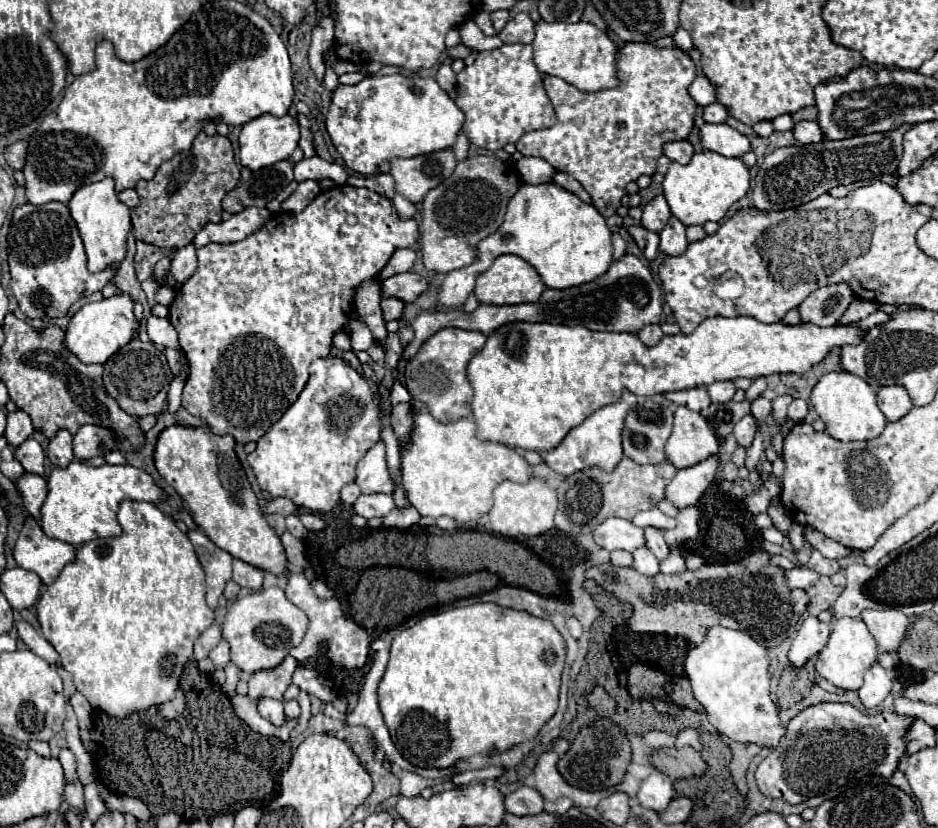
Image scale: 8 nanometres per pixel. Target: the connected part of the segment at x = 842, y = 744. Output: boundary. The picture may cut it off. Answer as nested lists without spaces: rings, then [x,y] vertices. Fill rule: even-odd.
[[[815,704],[799,712],[789,724],[779,746],[759,764],[757,786],[767,798],[781,798],[801,804],[811,796],[827,794],[847,784],[851,778],[877,774],[891,778],[901,758],[907,754],[905,732],[915,722],[913,716],[895,712],[863,714],[851,704]]]

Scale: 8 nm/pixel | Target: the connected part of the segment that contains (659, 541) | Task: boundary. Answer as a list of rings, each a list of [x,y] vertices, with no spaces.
[[[645,528],[645,540],[647,540],[647,548],[659,558],[659,560],[665,560],[669,556],[669,546],[665,544],[665,538],[663,538],[663,532],[657,530],[657,528]]]

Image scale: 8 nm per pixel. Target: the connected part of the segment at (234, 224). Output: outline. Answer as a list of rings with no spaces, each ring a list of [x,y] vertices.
[[[245,208],[239,214],[233,214],[229,220],[219,222],[219,224],[207,224],[197,236],[195,236],[195,246],[201,248],[209,242],[239,242],[247,238],[249,234],[257,232],[267,220],[269,220],[269,210],[267,208]]]

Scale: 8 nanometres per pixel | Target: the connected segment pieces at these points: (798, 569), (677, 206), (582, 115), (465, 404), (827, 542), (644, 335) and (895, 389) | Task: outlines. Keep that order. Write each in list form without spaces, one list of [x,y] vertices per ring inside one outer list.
[[[795,566],[791,570],[785,570],[785,584],[791,590],[795,590],[795,588],[807,590],[813,584],[817,584],[817,580],[819,580],[819,574],[813,572],[811,568],[805,568],[805,566]]]
[[[697,152],[693,154],[687,166],[671,162],[665,180],[663,180],[663,196],[669,204],[669,210],[675,218],[679,218],[685,226],[705,222],[719,222],[727,210],[741,200],[749,190],[749,168],[739,158],[725,158],[717,152]]]
[[[625,44],[623,48],[617,50],[617,58],[615,58],[615,66],[617,66],[617,78],[619,78],[619,84],[615,88],[605,88],[605,90],[599,90],[599,92],[579,92],[573,84],[557,78],[557,76],[545,76],[543,78],[543,84],[545,84],[545,90],[547,90],[547,96],[553,100],[553,106],[555,106],[555,112],[557,112],[557,124],[553,128],[547,128],[547,130],[535,130],[533,134],[525,134],[515,146],[517,150],[523,154],[523,156],[537,156],[537,158],[543,158],[547,160],[555,170],[559,172],[567,172],[571,174],[575,180],[581,182],[581,186],[591,194],[593,198],[593,206],[599,210],[601,216],[613,216],[615,210],[619,208],[621,204],[621,198],[625,196],[625,186],[629,182],[635,182],[641,174],[647,174],[647,176],[653,176],[655,174],[655,164],[657,164],[657,158],[663,154],[663,144],[665,142],[675,142],[675,140],[685,140],[693,128],[693,118],[695,118],[695,112],[697,112],[697,102],[689,96],[689,86],[691,82],[697,78],[697,72],[695,72],[695,64],[693,60],[689,58],[689,54],[685,54],[683,50],[679,48],[657,48],[657,46],[651,46],[651,44]]]
[[[445,328],[433,334],[415,354],[415,358],[407,362],[405,386],[413,398],[425,404],[425,410],[431,416],[435,416],[435,420],[445,424],[451,420],[467,418],[471,414],[473,388],[467,380],[467,364],[473,358],[473,354],[477,354],[483,348],[485,340],[487,336],[483,336],[483,332]]]
[[[811,526],[805,528],[805,540],[811,542],[811,544],[813,544],[825,558],[833,558],[833,560],[837,560],[837,558],[841,558],[841,556],[855,556],[855,558],[861,556],[861,552],[847,550],[843,544],[831,540],[831,538],[827,538],[827,536],[823,536],[817,528],[811,528]]]
[[[651,324],[651,326],[645,326],[637,336],[645,346],[655,346],[661,340],[663,332],[661,332],[661,328],[657,324]]]
[[[885,386],[877,392],[877,406],[885,414],[887,422],[895,422],[913,408],[913,402],[903,386]]]

